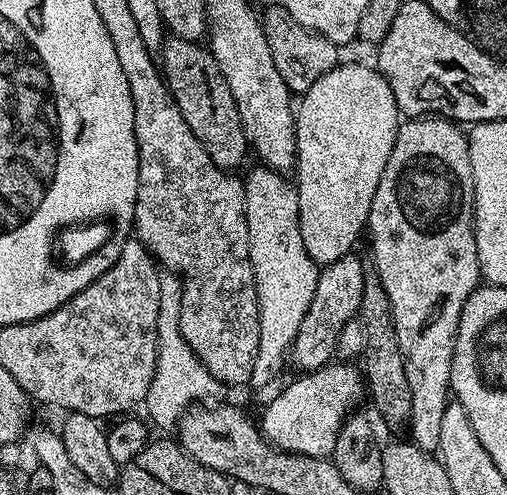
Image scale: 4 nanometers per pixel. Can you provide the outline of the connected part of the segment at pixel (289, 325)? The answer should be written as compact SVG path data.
M256 165L244 178L246 187L246 216L249 256L258 290L258 321L260 342L249 383L258 388L270 383L284 366L288 351L294 342L295 330L306 315L315 294L320 271L313 258L304 249L299 228L298 191L275 170Z

